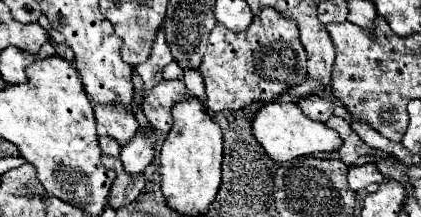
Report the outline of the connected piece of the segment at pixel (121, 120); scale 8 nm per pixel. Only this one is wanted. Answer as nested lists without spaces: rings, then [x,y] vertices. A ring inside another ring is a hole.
[[[134,95],[134,103],[130,109],[122,109],[122,107],[116,107],[116,105],[94,105],[94,113],[96,113],[96,125],[98,125],[98,135],[106,135],[106,137],[112,137],[118,141],[118,145],[126,145],[126,141],[132,141],[132,137],[136,135],[138,131],[138,123],[136,123],[136,117],[134,117],[134,111],[136,111],[136,105],[142,103],[142,99],[146,97],[144,95]]]

